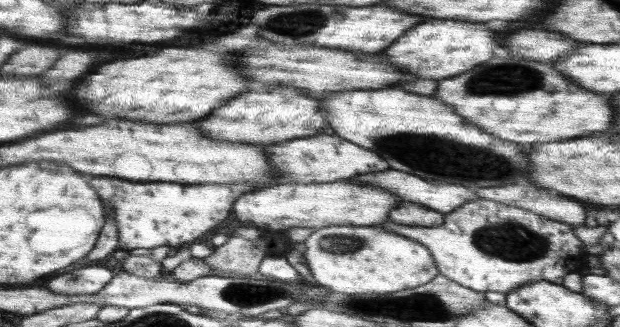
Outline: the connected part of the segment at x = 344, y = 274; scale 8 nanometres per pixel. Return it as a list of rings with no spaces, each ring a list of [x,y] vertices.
[[[327,226],[316,230],[303,243],[306,246],[304,257],[308,268],[320,287],[328,288],[332,293],[342,294],[390,294],[425,285],[441,273],[438,270],[433,253],[428,247],[416,240],[387,231],[380,226]]]

